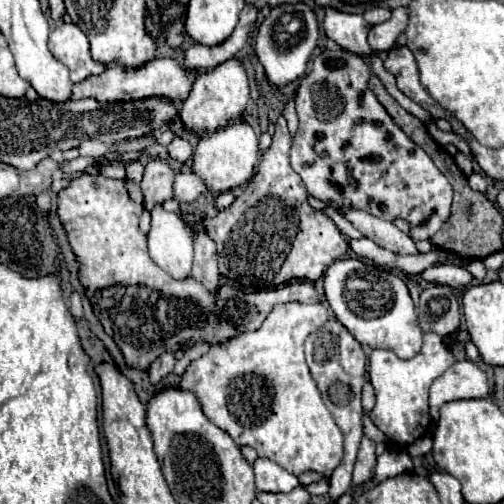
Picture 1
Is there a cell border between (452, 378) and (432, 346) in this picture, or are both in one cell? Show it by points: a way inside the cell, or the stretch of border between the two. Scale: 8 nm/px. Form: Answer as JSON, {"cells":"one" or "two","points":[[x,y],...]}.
{"cells":"two","points":[[433,425],[429,414],[428,402],[430,386],[438,376],[441,376],[457,361]]}

